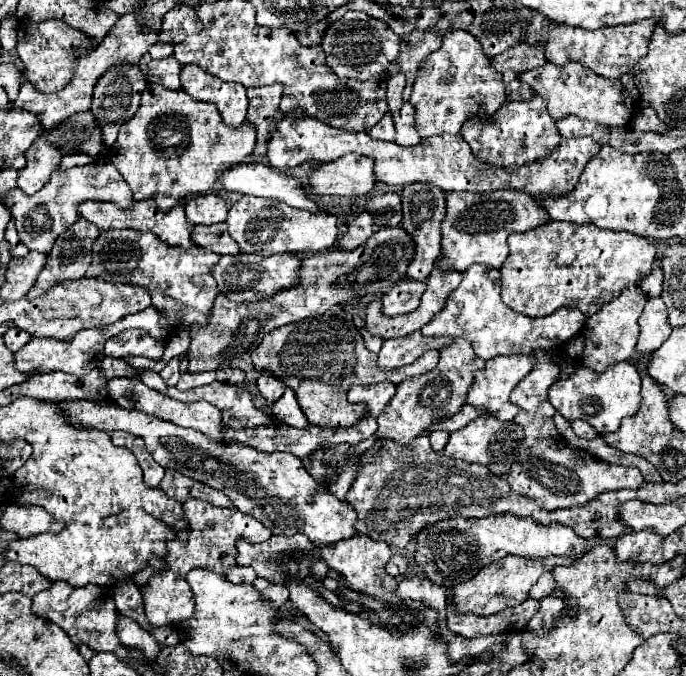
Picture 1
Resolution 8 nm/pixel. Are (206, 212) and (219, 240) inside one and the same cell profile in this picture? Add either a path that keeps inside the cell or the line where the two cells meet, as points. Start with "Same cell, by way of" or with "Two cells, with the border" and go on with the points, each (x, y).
Two cells, with the border (192, 227), (198, 226), (199, 224), (210, 226), (214, 223), (225, 222)

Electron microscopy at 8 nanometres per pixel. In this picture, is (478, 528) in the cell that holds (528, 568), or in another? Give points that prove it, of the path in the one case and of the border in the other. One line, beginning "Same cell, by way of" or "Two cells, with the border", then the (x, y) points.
Two cells, with the border (460, 584), (472, 579), (482, 567), (498, 562), (500, 559), (506, 558), (506, 555), (519, 555), (530, 559), (545, 559), (553, 556), (577, 558)

